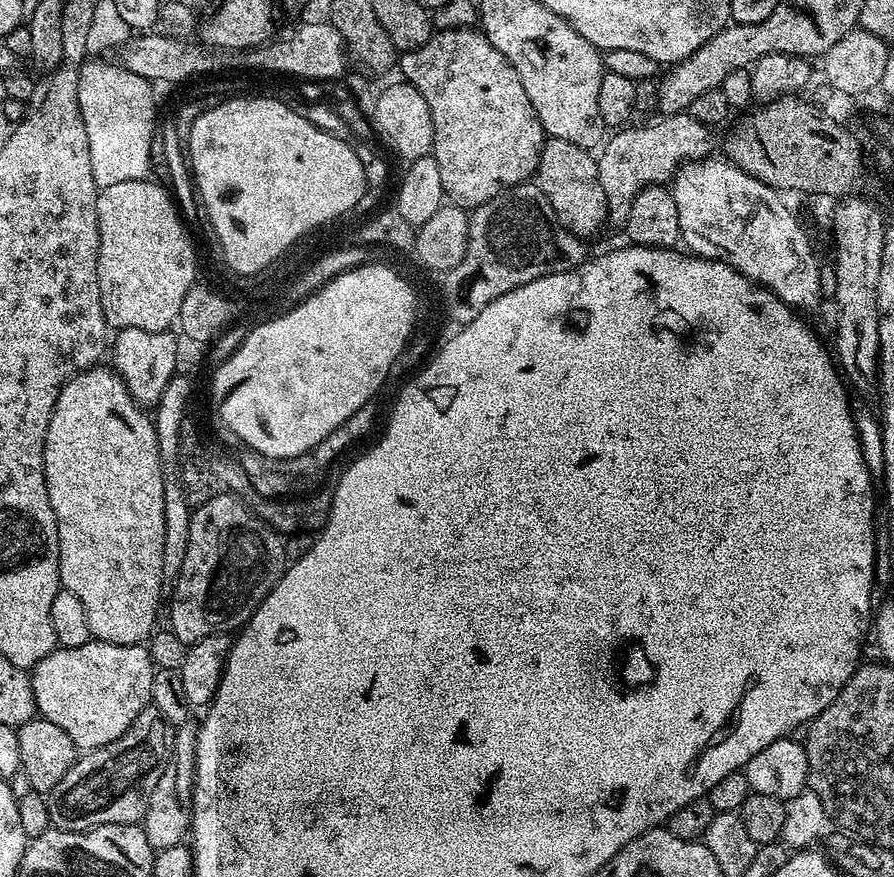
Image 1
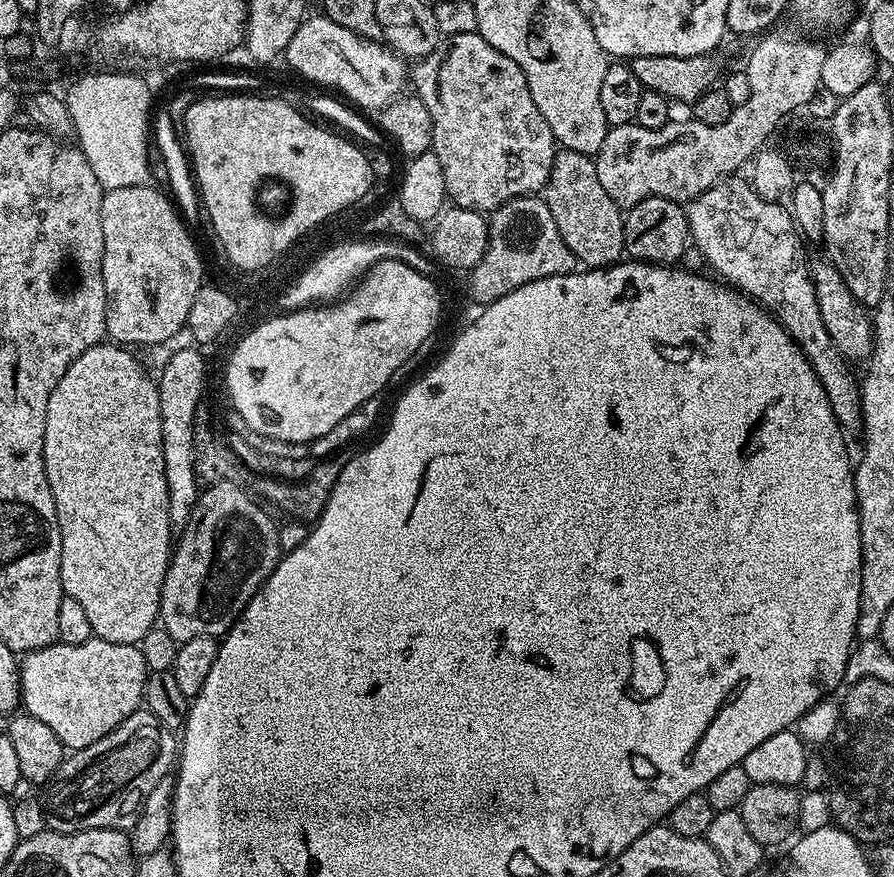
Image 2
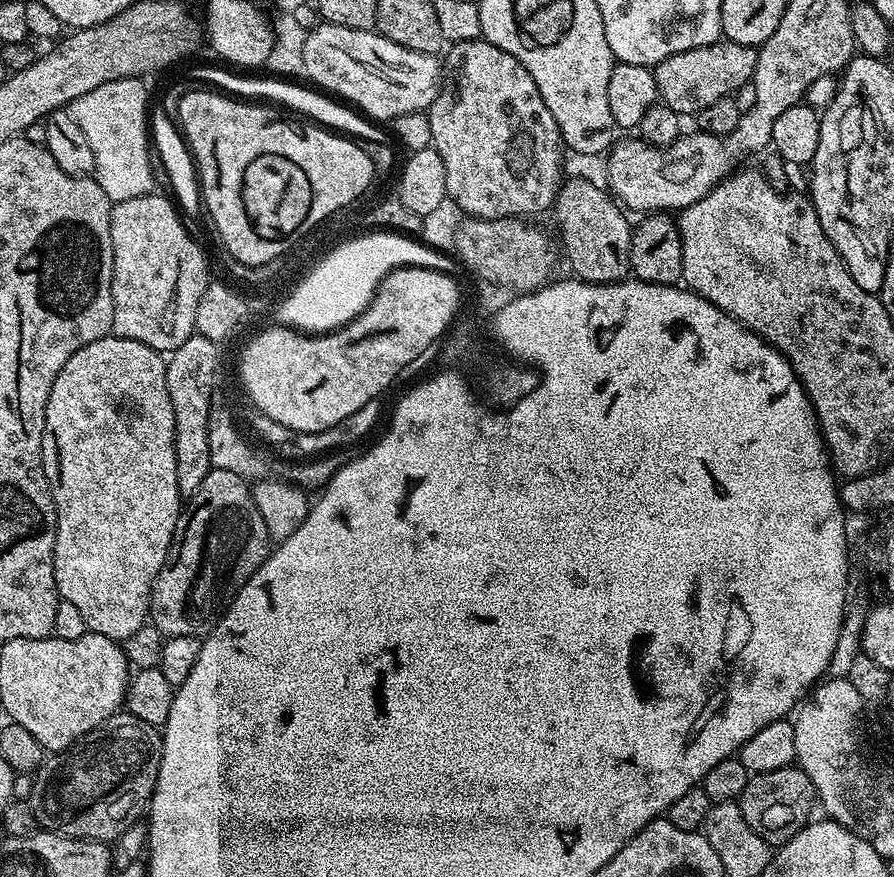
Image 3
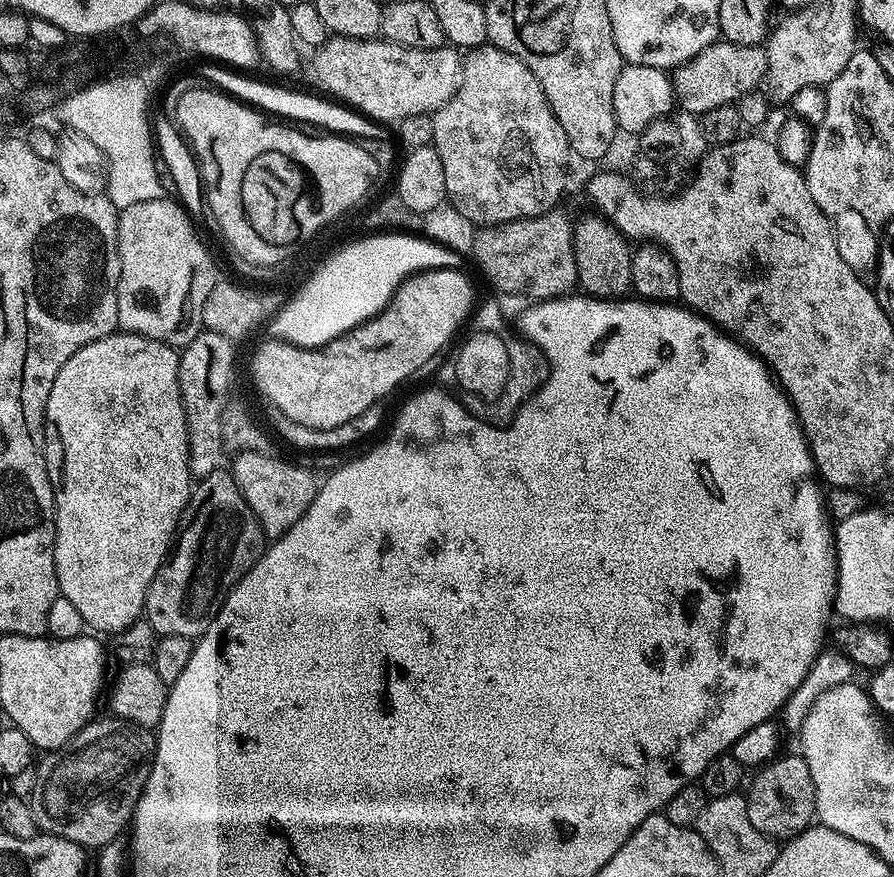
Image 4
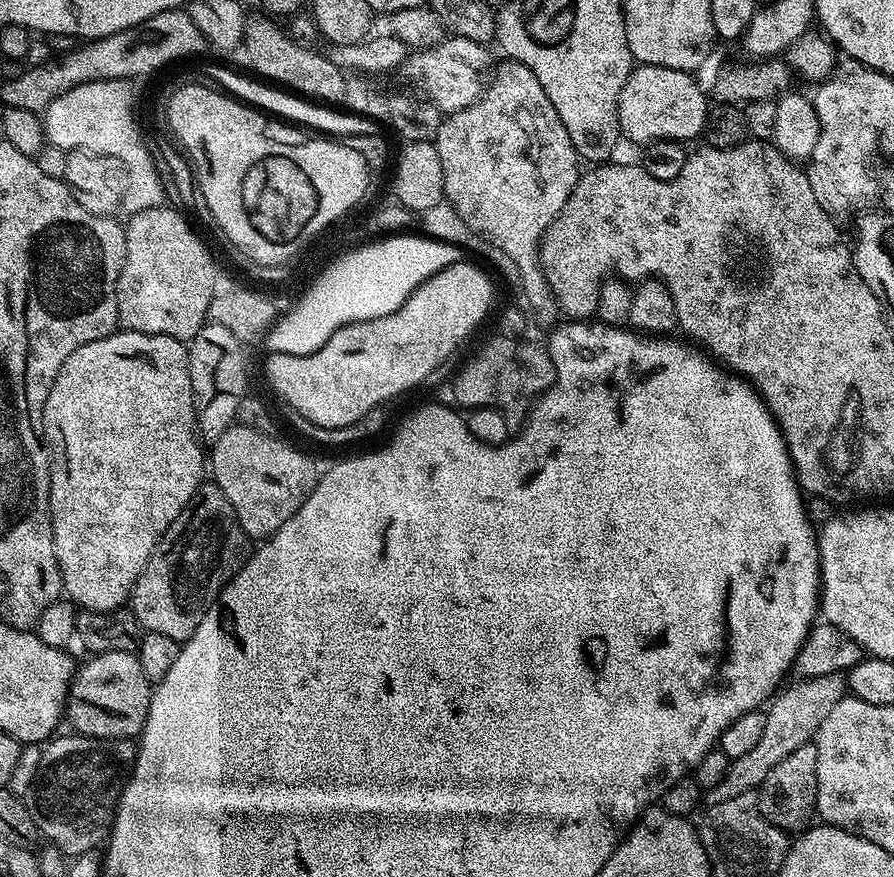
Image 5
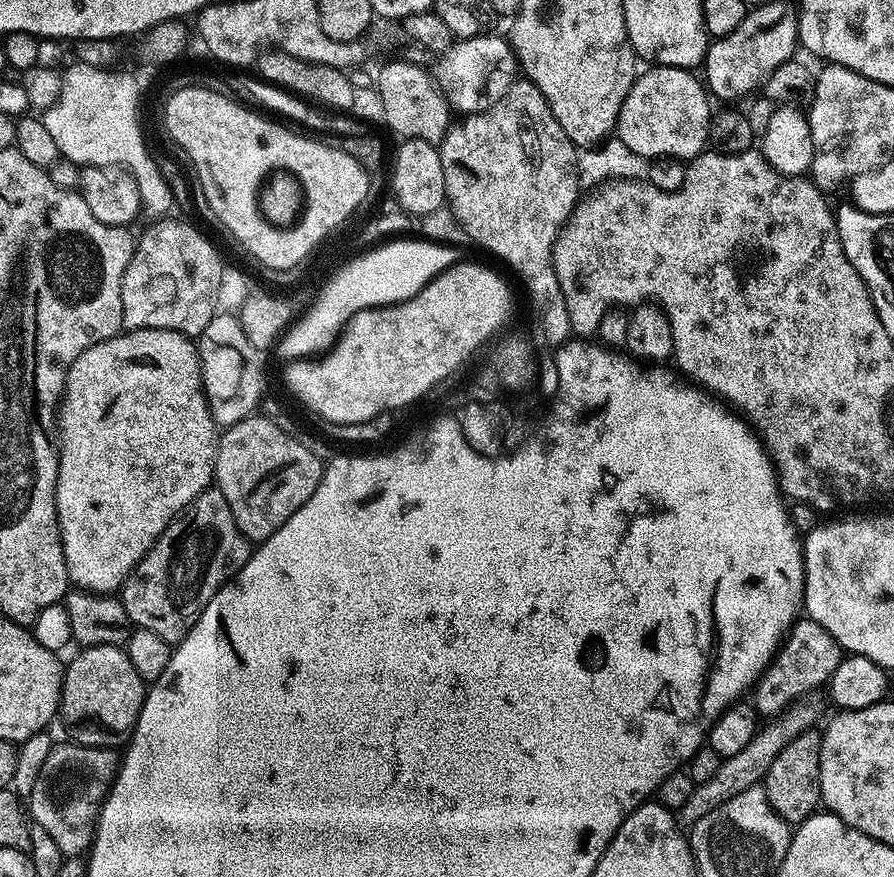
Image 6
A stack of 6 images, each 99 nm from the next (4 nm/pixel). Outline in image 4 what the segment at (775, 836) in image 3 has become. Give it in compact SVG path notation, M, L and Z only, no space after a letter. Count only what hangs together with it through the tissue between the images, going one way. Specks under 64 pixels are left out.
M803 755L784 756L765 764L755 773L752 785L746 791L750 822L762 834L771 836L777 842L787 842L799 836L813 823L816 814L814 778L810 766L806 766Z

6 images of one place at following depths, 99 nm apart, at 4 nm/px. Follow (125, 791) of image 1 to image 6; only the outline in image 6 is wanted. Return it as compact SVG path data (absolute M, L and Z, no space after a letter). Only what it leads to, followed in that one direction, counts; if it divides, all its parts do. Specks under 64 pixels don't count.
M57 743L43 762L33 792L26 798L26 808L35 827L40 827L61 852L59 855L67 858L80 856L91 849L100 805L104 803L108 789L116 778L118 756L111 747L65 743Z

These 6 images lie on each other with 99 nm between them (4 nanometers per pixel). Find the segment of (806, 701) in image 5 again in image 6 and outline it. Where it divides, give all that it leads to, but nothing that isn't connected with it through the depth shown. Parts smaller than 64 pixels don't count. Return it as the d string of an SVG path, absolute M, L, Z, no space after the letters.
M808 702L793 703L787 711L781 713L771 723L773 725L770 728L764 729L763 727L757 731L750 746L744 747L739 754L723 757L717 772L714 773L714 778L710 778L710 782L695 785L686 806L678 809L679 823L684 826L694 825L698 822L698 818L706 818L706 814L710 814L710 810L722 806L722 802L730 802L730 798L734 798L734 794L742 794L742 790L757 787L770 770L774 758L778 758L778 754L782 754L785 746L794 738L798 738L798 734L809 731L815 725L812 723L816 720L816 708L812 704L804 703Z

